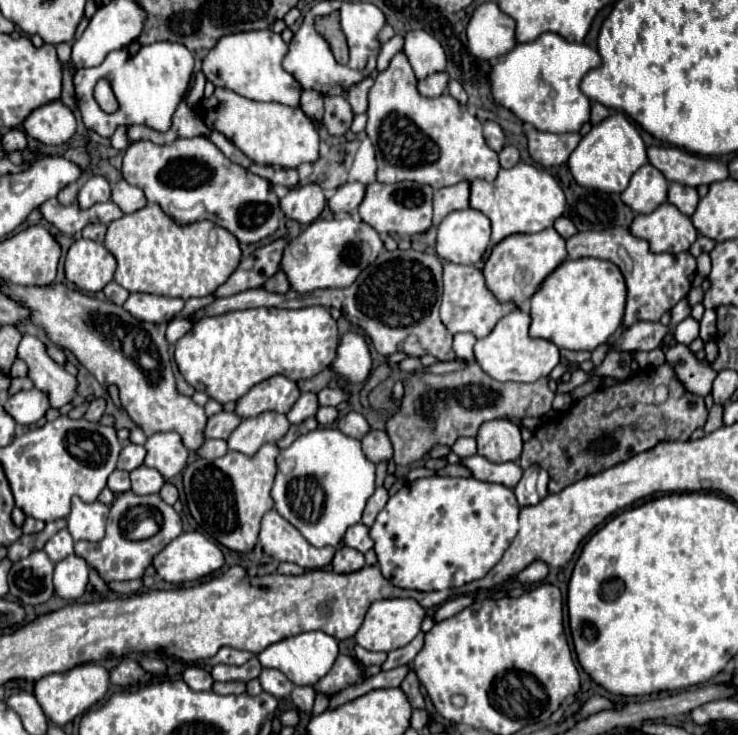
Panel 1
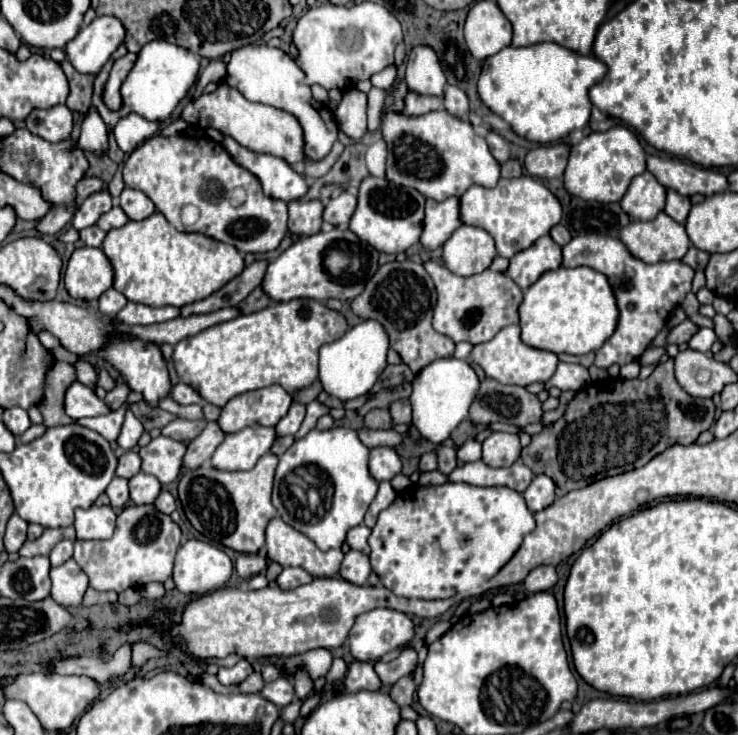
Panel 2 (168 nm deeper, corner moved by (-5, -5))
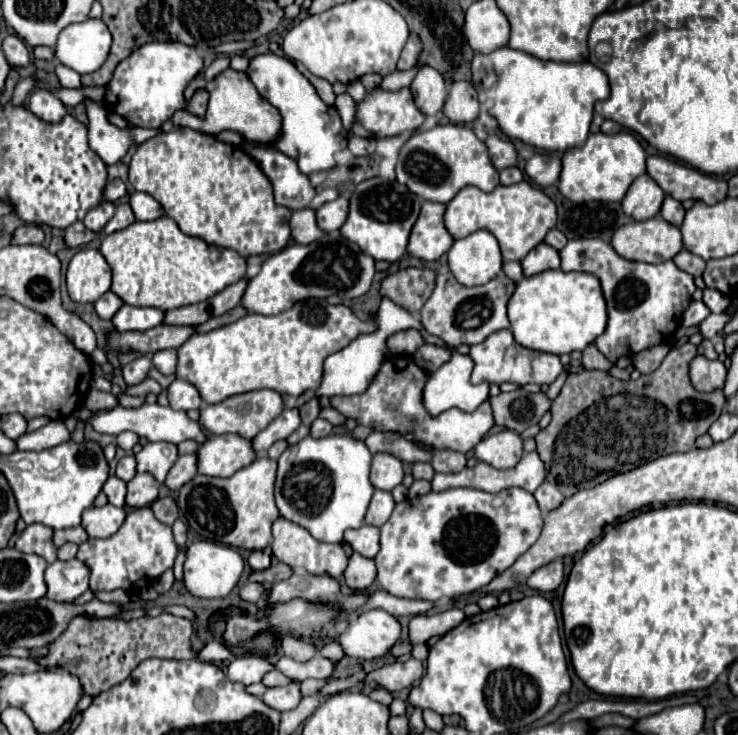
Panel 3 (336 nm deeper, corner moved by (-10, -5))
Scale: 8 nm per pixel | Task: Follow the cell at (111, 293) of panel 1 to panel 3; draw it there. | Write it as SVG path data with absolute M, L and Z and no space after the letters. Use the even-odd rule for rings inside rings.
M106 292L94 306L96 306L96 312L98 312L100 318L110 320L110 318L118 312L118 308L120 308L122 304L124 304L124 302L122 302L114 292Z

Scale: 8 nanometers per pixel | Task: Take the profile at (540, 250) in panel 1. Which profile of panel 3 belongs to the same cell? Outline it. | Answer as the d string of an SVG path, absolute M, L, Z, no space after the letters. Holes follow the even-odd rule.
M542 242L534 250L530 250L526 254L526 258L522 260L522 270L524 270L526 278L540 274L544 270L550 270L550 268L560 268L560 254L556 248L548 246L546 242Z

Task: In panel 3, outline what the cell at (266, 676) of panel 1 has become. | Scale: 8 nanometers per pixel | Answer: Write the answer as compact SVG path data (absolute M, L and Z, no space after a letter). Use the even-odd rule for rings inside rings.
M290 682L288 686L282 686L282 688L268 688L262 696L262 700L278 710L278 712L286 712L286 710L292 710L298 706L298 702L302 700L300 696L300 686L296 682Z

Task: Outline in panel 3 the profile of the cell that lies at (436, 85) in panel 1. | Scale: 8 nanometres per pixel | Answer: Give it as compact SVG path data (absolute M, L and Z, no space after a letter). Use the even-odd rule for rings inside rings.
M374 88L366 100L358 102L358 124L378 138L412 132L420 128L424 120L426 116L416 108L410 88L396 92Z

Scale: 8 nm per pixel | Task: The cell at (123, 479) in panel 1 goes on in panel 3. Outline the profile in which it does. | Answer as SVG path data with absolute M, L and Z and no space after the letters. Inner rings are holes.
M110 476L110 480L106 480L102 492L108 496L108 502L114 506L124 506L126 504L126 482L120 480L118 476Z

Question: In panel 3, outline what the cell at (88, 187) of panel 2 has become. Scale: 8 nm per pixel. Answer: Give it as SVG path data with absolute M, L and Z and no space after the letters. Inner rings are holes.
M116 178L116 180L110 180L110 182L106 184L106 188L104 188L104 198L110 200L110 202L116 202L116 200L120 200L126 192L128 192L128 190L126 190L126 184Z

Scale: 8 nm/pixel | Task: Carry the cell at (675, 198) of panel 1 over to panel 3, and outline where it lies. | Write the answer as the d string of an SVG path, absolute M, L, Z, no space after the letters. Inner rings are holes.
M666 196L666 198L664 198L662 210L660 210L660 216L662 216L664 220L668 220L668 222L674 224L674 226L680 226L682 220L684 220L684 214L686 214L686 210L684 210L682 202L674 200L672 196Z

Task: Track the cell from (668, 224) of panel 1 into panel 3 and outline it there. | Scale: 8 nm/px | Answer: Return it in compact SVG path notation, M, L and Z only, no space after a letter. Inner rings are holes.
M662 216L620 226L610 244L622 258L650 264L672 260L684 248L680 228L662 220Z

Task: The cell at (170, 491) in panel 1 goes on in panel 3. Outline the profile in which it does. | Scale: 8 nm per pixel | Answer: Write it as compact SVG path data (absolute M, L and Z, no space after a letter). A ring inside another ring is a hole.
M166 496L166 498L158 498L150 508L154 510L156 518L158 518L160 522L168 524L168 526L172 526L174 520L178 518L178 506L176 506L174 498L170 498L170 496Z

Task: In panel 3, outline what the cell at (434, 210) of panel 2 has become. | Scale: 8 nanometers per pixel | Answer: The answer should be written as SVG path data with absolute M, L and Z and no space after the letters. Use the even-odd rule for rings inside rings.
M424 202L422 212L410 234L408 252L420 260L438 260L454 242L454 236L444 224L446 206L438 202Z

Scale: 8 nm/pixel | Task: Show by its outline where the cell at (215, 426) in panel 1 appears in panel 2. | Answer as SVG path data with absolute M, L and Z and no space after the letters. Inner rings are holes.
M209 422L205 430L187 446L187 452L183 456L183 468L193 470L199 468L205 460L209 460L215 452L215 448L223 442L223 432L217 422Z

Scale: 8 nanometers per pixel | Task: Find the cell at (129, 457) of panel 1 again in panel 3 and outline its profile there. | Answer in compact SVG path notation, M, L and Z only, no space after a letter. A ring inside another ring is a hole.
M126 454L124 458L118 460L116 476L122 478L124 482L128 482L128 480L132 480L136 476L136 458L132 454Z

